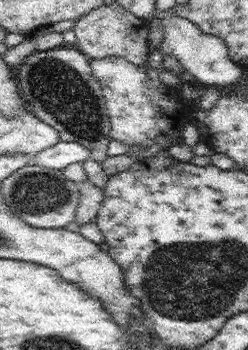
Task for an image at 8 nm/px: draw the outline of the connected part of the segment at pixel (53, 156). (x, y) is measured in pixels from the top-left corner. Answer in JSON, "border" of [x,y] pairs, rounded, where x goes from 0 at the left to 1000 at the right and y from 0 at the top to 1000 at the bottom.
{"border":[[[246,406],[214,423],[190,423],[181,434],[141,446],[141,474],[181,474],[181,480],[222,480],[222,486],[262,486],[270,474],[302,463],[351,463],[375,451],[375,434],[319,411],[319,406]]]}

